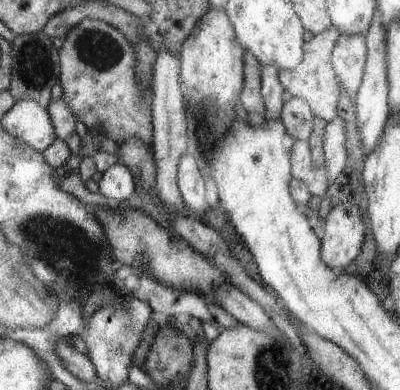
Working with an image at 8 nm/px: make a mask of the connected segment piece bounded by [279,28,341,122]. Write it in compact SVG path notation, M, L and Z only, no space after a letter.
M336 28L324 30L322 34L315 34L306 44L306 55L294 70L279 71L280 84L283 90L290 92L293 97L306 100L314 112L314 118L322 118L326 122L332 122L337 116L337 106L341 87L332 68L332 51L340 32Z

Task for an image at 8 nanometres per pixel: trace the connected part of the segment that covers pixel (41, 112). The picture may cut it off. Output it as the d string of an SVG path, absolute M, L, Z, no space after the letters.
M35 100L17 101L2 122L12 136L23 138L28 145L43 153L59 137L51 111Z

